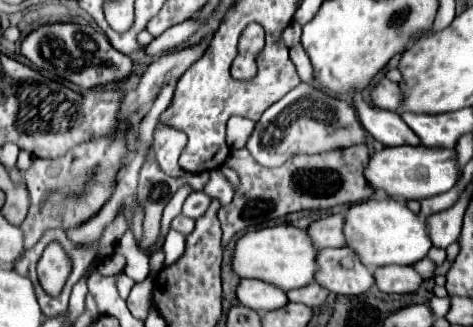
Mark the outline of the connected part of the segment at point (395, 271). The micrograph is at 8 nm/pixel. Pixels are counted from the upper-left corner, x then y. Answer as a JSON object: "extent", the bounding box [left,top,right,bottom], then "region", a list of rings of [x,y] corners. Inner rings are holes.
{"extent":[373,266,423,294],"region":[[[405,266],[375,268],[373,276],[375,276],[375,286],[387,294],[415,292],[423,282],[423,278],[413,268],[405,268]]]}

